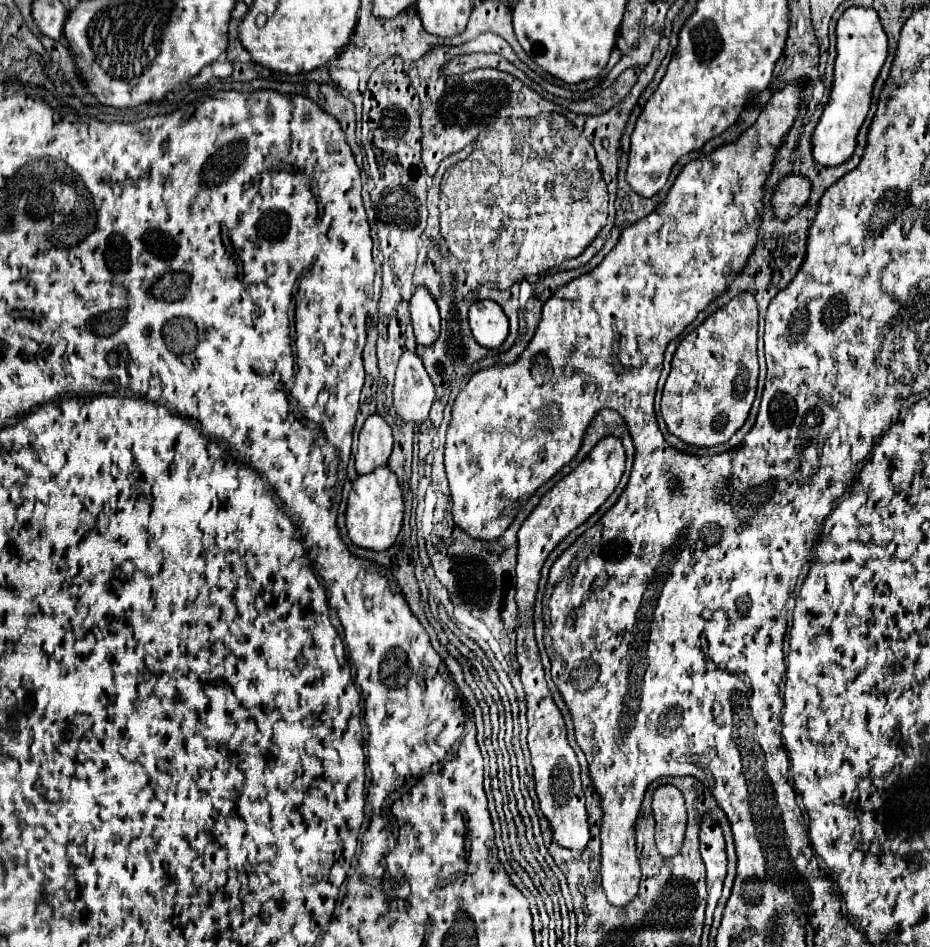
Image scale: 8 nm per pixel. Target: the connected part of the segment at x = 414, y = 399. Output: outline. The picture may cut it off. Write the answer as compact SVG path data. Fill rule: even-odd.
M404 352L398 360L394 382L394 410L402 422L422 424L434 402L434 384L414 352Z

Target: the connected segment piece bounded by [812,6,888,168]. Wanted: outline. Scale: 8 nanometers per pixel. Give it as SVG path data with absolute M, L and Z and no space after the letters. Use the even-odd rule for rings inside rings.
M848 8L836 26L836 62L834 82L824 112L812 132L812 158L814 164L832 168L844 164L854 148L858 130L868 114L872 84L888 54L888 40L880 26L880 18L872 8Z

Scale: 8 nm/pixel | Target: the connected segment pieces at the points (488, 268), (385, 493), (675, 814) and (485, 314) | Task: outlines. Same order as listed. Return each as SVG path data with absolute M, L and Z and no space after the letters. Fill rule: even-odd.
M538 114L534 118L502 118L496 120L494 124L490 124L486 130L482 130L474 142L474 152L466 158L460 160L456 164L452 164L444 176L442 176L442 184L440 184L440 202L438 202L438 210L440 210L440 232L442 238L450 244L452 254L464 264L466 272L470 276L474 276L480 284L494 288L494 290L506 290L510 286L514 286L516 282L522 282L524 278L530 278L534 274L546 274L550 272L554 266L562 264L564 260L572 260L576 256L580 256L590 244L592 240L598 236L598 232L606 226L606 218L608 218L608 192L606 192L606 182L602 178L600 172L600 164L596 160L596 152L590 146L588 140L584 140L578 130L574 128L574 124L570 124L570 120L566 120L566 116L562 114Z
M382 466L354 480L350 496L348 496L348 504L346 504L346 514L344 514L346 530L352 544L366 550L374 550L374 552L388 550L400 532L402 514L404 514L402 490L400 490L396 474L390 468Z
M658 786L652 798L652 812L656 820L656 846L662 856L674 856L682 848L686 830L684 796L674 786Z
M478 300L468 312L474 340L484 348L500 348L508 336L508 318L494 300Z

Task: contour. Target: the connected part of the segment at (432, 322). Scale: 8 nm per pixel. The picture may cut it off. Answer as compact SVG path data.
M418 286L412 294L410 300L410 316L412 316L412 326L416 334L416 342L422 346L430 346L440 332L440 316L438 316L438 306L428 288Z

